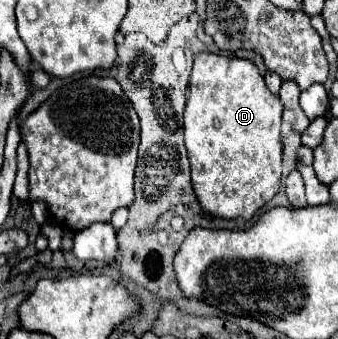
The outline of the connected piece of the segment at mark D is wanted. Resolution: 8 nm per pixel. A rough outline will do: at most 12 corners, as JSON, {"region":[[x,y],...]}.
{"region":[[195,56],[193,192],[253,218],[281,184],[281,100],[251,60]]}

